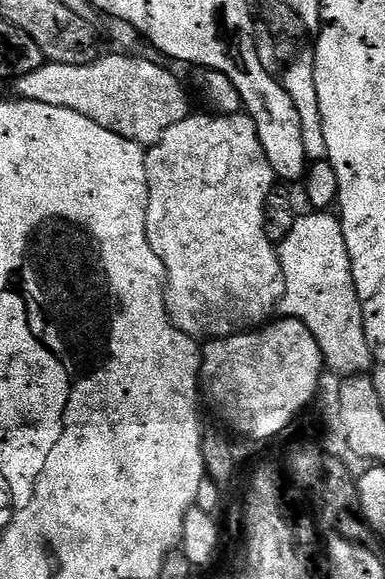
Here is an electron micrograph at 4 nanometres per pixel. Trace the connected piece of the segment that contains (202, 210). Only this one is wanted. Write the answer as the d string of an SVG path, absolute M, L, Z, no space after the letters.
M246 113L238 115L188 114L186 119L177 121L173 129L165 129L165 133L157 142L150 144L147 156L147 176L149 177L149 209L147 210L147 236L149 245L153 245L153 253L161 257L167 270L167 316L171 324L181 333L191 336L196 341L226 339L229 335L241 335L252 329L264 326L276 314L279 300L283 297L283 270L276 244L265 237L265 197L269 197L277 180L269 165L269 157L265 157L265 149L261 149L261 137L257 137L257 125L253 125L251 116Z

